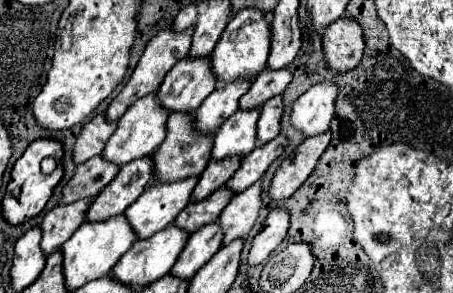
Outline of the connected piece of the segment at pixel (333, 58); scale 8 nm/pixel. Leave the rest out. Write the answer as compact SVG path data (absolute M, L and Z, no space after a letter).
M343 17L323 33L323 55L327 69L341 75L355 69L363 55L363 31L357 21Z

